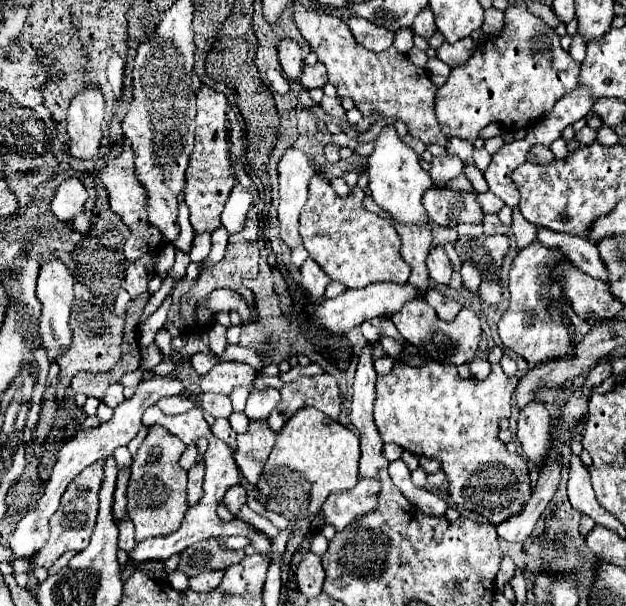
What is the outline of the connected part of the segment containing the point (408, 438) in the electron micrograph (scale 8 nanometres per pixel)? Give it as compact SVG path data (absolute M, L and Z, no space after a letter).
M397 362L387 376L377 376L377 398L375 398L375 424L381 432L383 442L395 442L403 450L435 458L441 462L441 468L447 476L451 500L469 512L481 514L493 524L505 522L519 510L525 502L525 478L515 478L513 454L505 448L505 442L499 440L499 420L511 416L511 400L517 388L517 380L509 378L501 366L493 366L491 374L485 380L461 378L457 366L443 362L425 362L423 366L409 366Z

